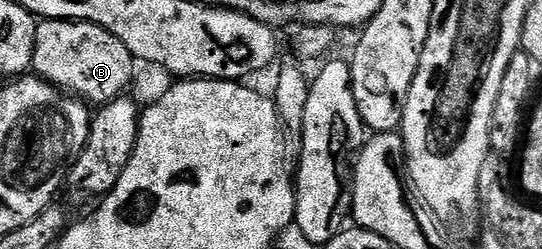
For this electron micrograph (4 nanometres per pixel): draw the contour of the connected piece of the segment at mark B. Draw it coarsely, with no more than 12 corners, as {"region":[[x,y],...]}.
{"region":[[41,20],[32,71],[93,106],[130,91],[107,30]]}

